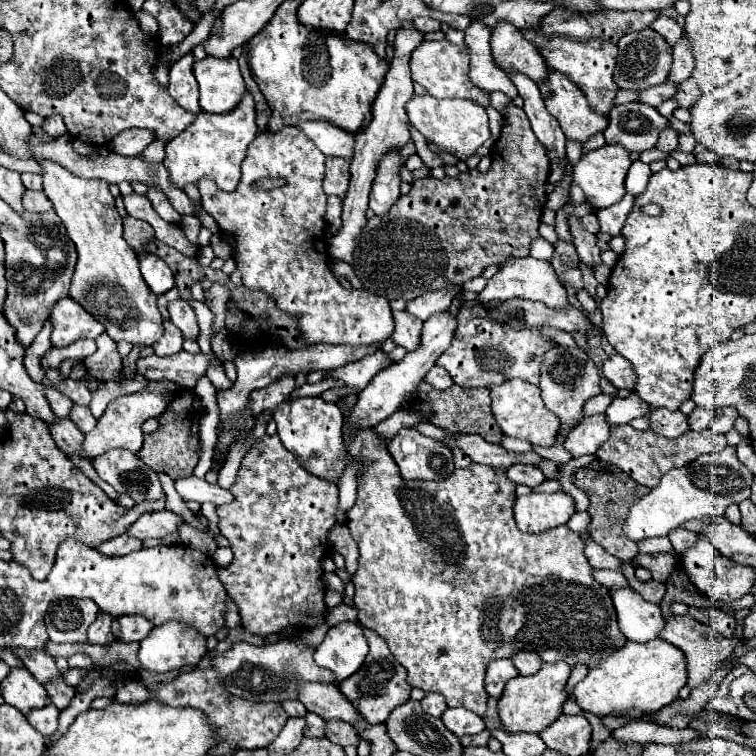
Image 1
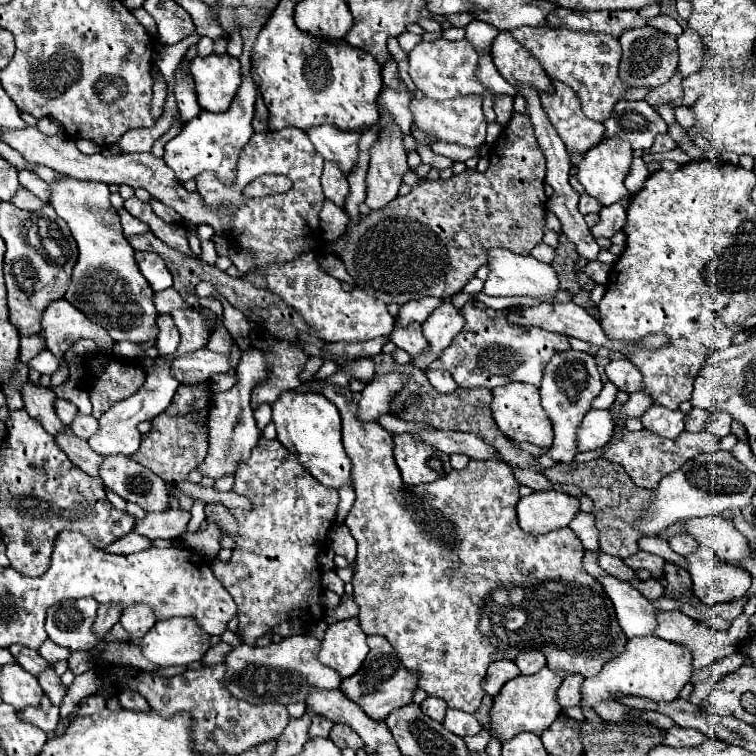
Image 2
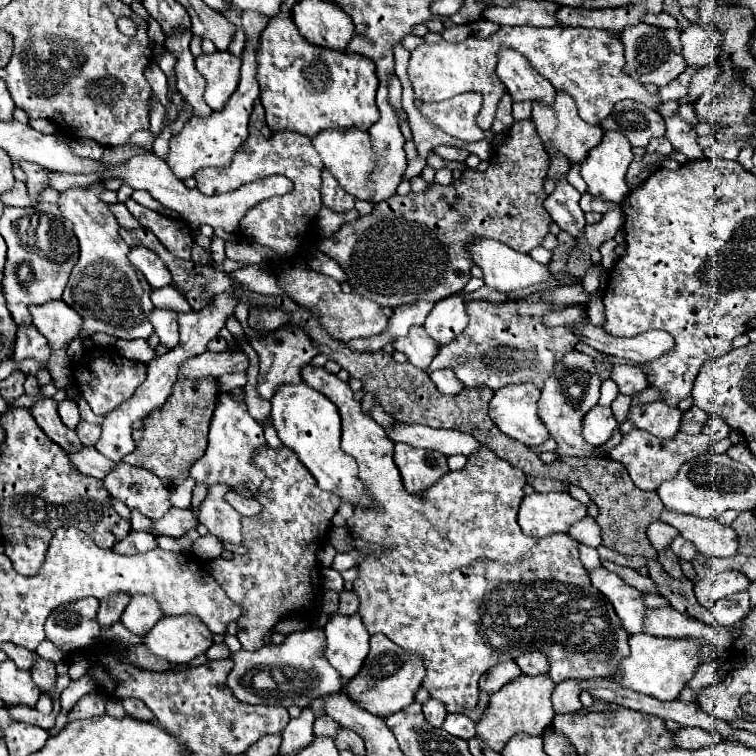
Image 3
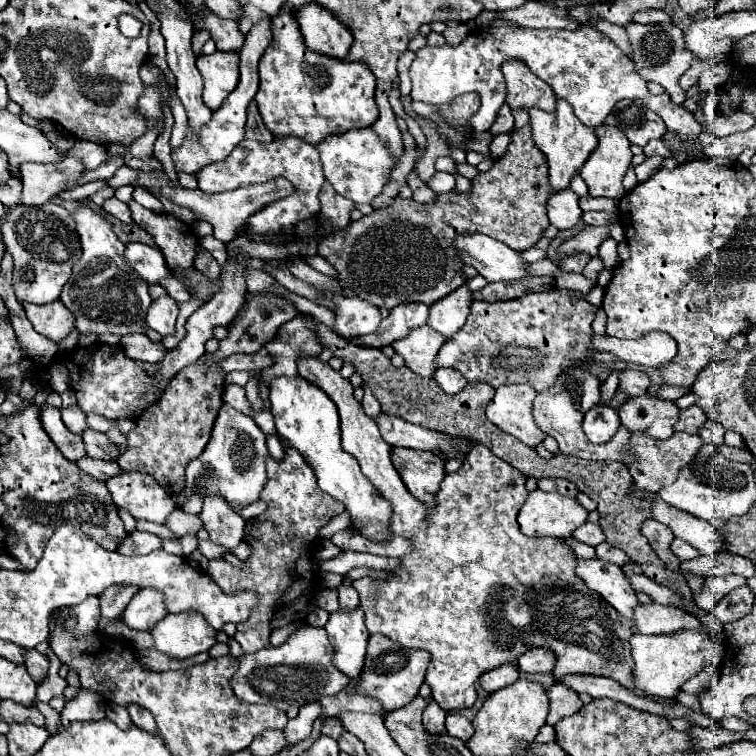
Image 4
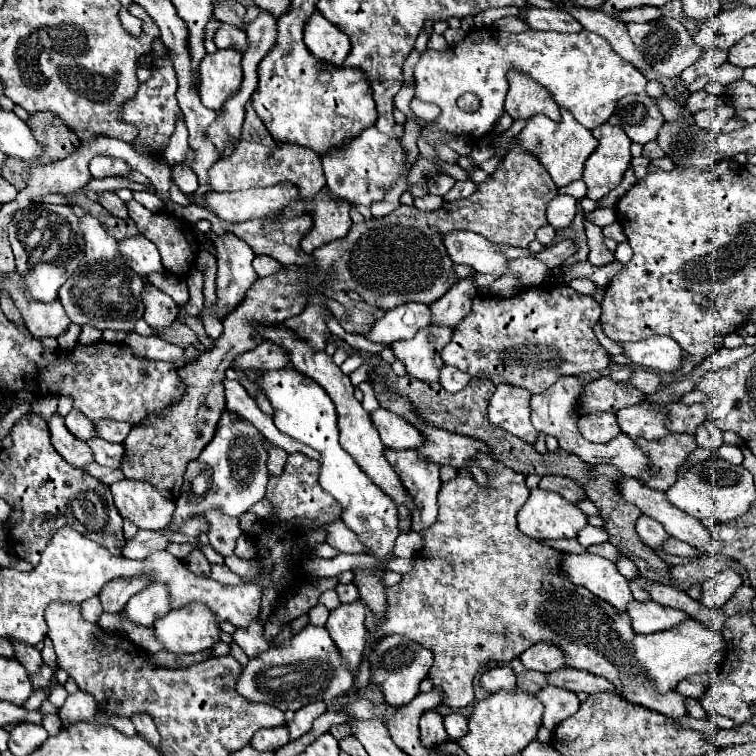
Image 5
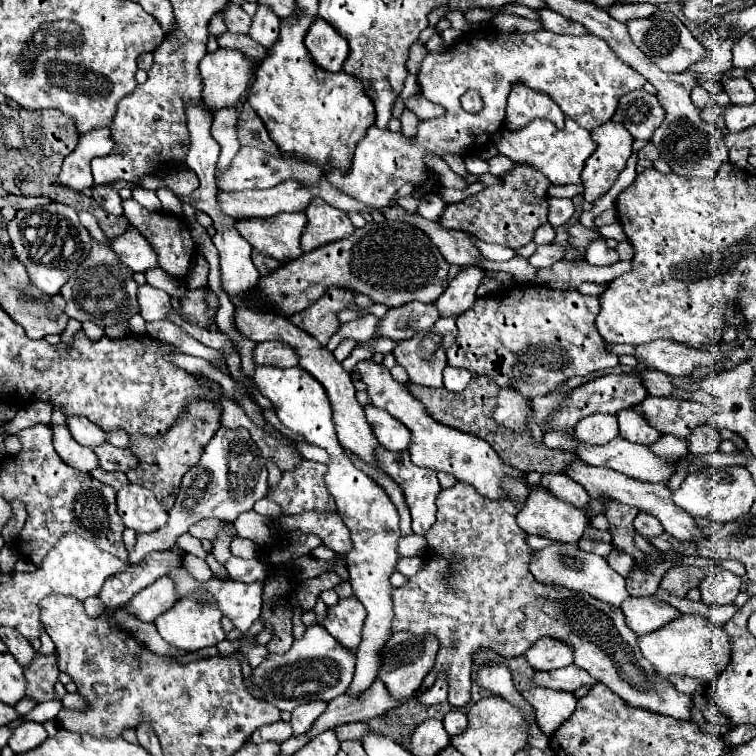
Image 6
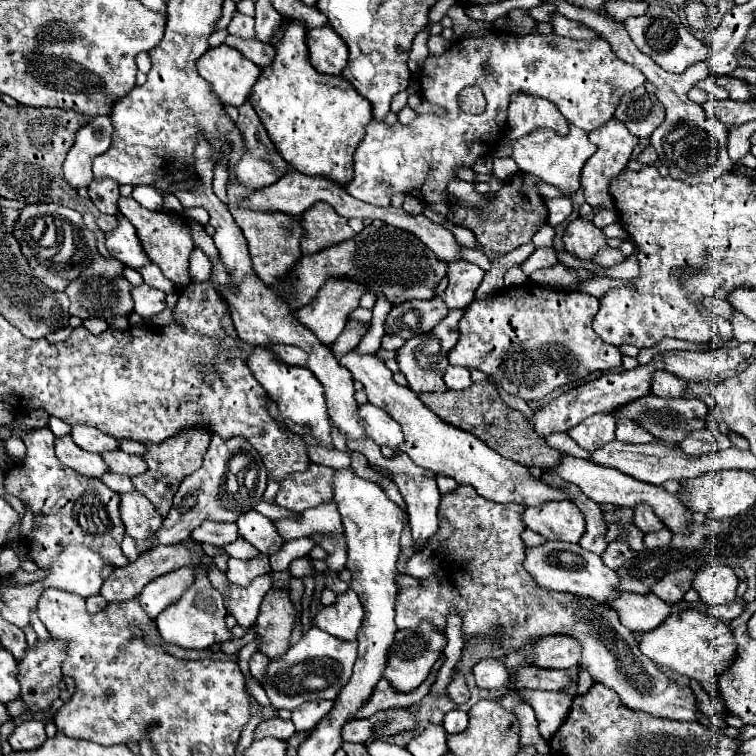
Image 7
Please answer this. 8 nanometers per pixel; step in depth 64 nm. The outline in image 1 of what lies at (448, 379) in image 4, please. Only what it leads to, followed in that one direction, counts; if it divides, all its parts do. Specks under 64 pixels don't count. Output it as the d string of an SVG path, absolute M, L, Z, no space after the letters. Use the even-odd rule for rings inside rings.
M434 366L426 376L424 376L424 380L428 382L428 384L432 384L436 390L446 390L446 388L450 388L454 382L452 382L452 378L450 378L450 374L444 370L444 368L440 368L440 366Z

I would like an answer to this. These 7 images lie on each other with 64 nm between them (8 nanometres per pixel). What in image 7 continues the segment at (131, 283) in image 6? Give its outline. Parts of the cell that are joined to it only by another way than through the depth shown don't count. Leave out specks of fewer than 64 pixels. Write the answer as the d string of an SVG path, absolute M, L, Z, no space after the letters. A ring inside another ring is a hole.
M96 254L92 264L86 266L80 272L80 278L70 282L64 292L70 298L70 316L78 316L82 320L102 318L110 322L114 316L130 316L134 312L134 300L130 290L132 284L124 278L124 264L114 258L104 258L102 254Z

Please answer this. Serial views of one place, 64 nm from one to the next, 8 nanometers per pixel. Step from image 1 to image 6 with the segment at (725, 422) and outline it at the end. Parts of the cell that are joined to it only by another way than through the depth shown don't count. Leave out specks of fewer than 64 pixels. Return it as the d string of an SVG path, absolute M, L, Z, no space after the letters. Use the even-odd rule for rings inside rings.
M702 424L696 430L692 430L688 440L690 440L690 454L710 454L718 450L722 442L720 432L710 424Z

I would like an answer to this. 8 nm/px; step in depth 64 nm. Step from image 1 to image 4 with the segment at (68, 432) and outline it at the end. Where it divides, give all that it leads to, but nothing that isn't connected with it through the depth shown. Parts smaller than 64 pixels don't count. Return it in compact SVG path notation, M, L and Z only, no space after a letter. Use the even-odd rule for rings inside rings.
M84 456L80 460L76 460L76 466L80 470L84 470L86 474L90 474L92 478L96 480L106 480L106 478L112 478L114 474L120 472L120 466L118 462L112 462L112 460L98 460L98 458L92 458L92 456Z

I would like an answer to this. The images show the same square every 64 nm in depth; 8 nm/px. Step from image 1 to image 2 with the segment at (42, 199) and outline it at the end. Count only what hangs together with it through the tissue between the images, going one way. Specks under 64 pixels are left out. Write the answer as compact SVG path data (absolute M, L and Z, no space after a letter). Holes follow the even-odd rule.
M20 188L18 194L14 196L14 206L24 208L24 210L40 210L40 208L44 208L46 204L48 204L46 200L40 200L40 198L34 196L32 192L28 192L26 188Z

